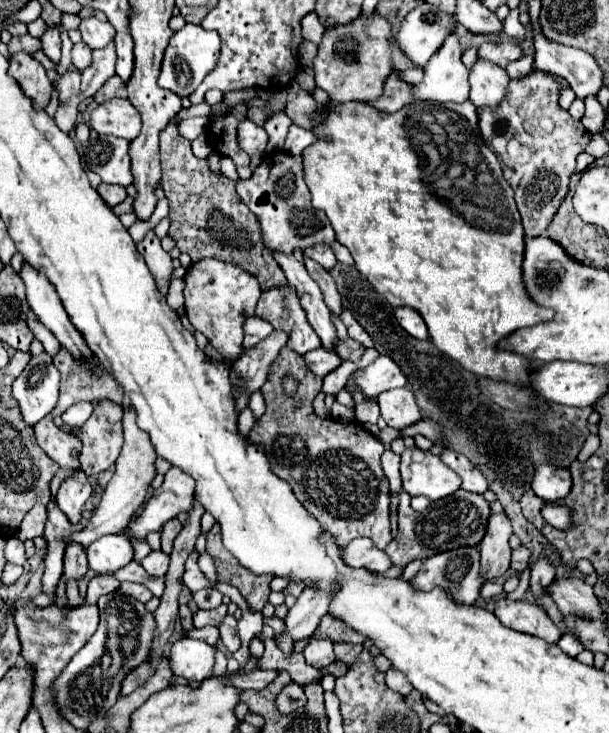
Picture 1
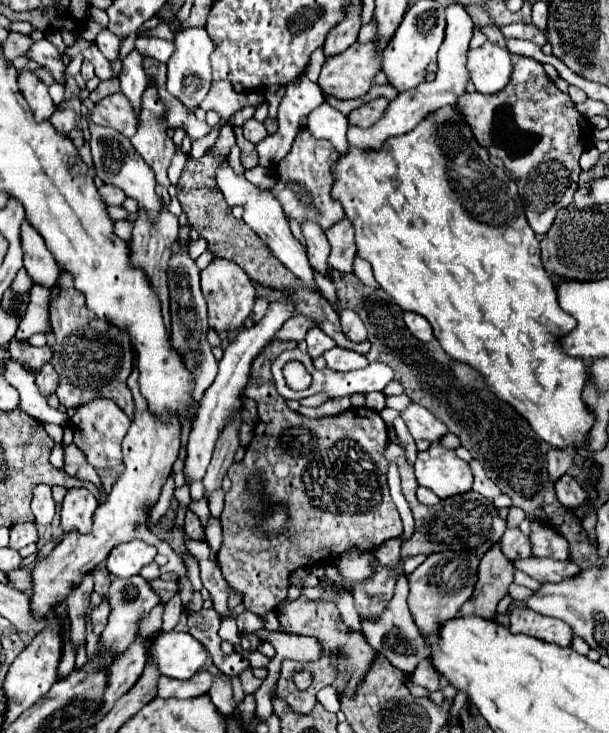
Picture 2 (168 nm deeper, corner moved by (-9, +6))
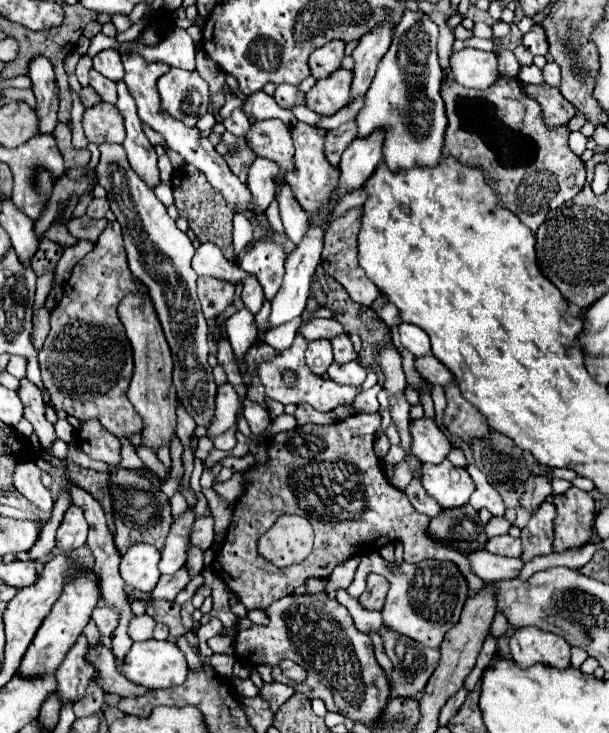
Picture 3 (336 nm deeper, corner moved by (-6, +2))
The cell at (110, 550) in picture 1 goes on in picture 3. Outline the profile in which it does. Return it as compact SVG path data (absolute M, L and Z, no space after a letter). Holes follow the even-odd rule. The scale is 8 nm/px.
M134 544L122 554L120 576L130 588L150 592L160 578L158 560L160 560L160 552L154 546Z

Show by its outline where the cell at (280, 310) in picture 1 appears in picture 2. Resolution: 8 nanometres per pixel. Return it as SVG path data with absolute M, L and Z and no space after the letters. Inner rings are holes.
M313 328L307 332L307 352L309 356L315 360L319 356L323 356L323 352L327 352L329 348L335 348L335 340L331 340L321 328Z

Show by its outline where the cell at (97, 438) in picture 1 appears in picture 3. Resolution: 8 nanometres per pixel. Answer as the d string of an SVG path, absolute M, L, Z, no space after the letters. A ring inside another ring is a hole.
M98 420L80 422L78 446L92 460L102 460L106 464L120 462L120 448L122 448L120 440L106 428L102 428Z

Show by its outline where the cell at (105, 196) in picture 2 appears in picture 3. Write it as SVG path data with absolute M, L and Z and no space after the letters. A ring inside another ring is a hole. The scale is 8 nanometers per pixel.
M94 198L92 204L88 206L86 214L92 216L92 218L102 218L106 212L108 212L110 204L108 204L108 198Z

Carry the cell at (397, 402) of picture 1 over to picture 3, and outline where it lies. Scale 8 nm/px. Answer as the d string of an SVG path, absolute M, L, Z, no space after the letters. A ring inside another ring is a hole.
M428 416L410 420L408 432L412 436L412 454L420 458L422 462L438 464L452 450L452 444L448 442L448 438L440 432L436 422Z

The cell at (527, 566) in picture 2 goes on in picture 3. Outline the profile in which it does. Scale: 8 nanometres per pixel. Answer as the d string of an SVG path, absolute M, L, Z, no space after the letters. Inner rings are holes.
M486 550L472 552L468 556L472 570L484 580L484 582L496 582L496 580L512 580L518 578L518 572L524 568L524 562L520 558L506 558L496 556Z

